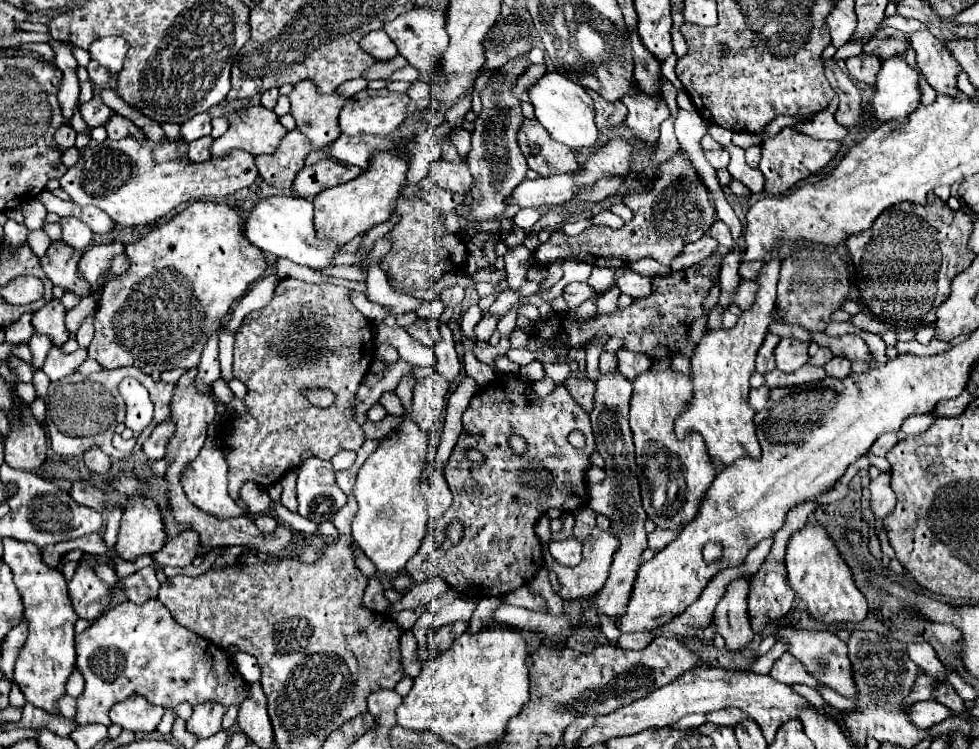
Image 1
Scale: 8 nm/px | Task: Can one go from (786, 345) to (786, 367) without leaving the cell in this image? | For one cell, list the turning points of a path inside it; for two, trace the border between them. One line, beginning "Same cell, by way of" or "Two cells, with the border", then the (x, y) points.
Same cell, by way of (787, 356)

